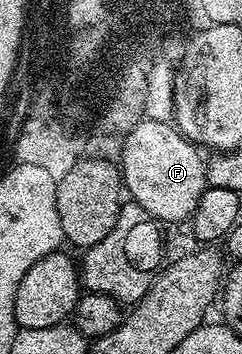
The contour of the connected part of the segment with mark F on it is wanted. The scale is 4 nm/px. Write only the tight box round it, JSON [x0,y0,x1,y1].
[119,118,209,224]

